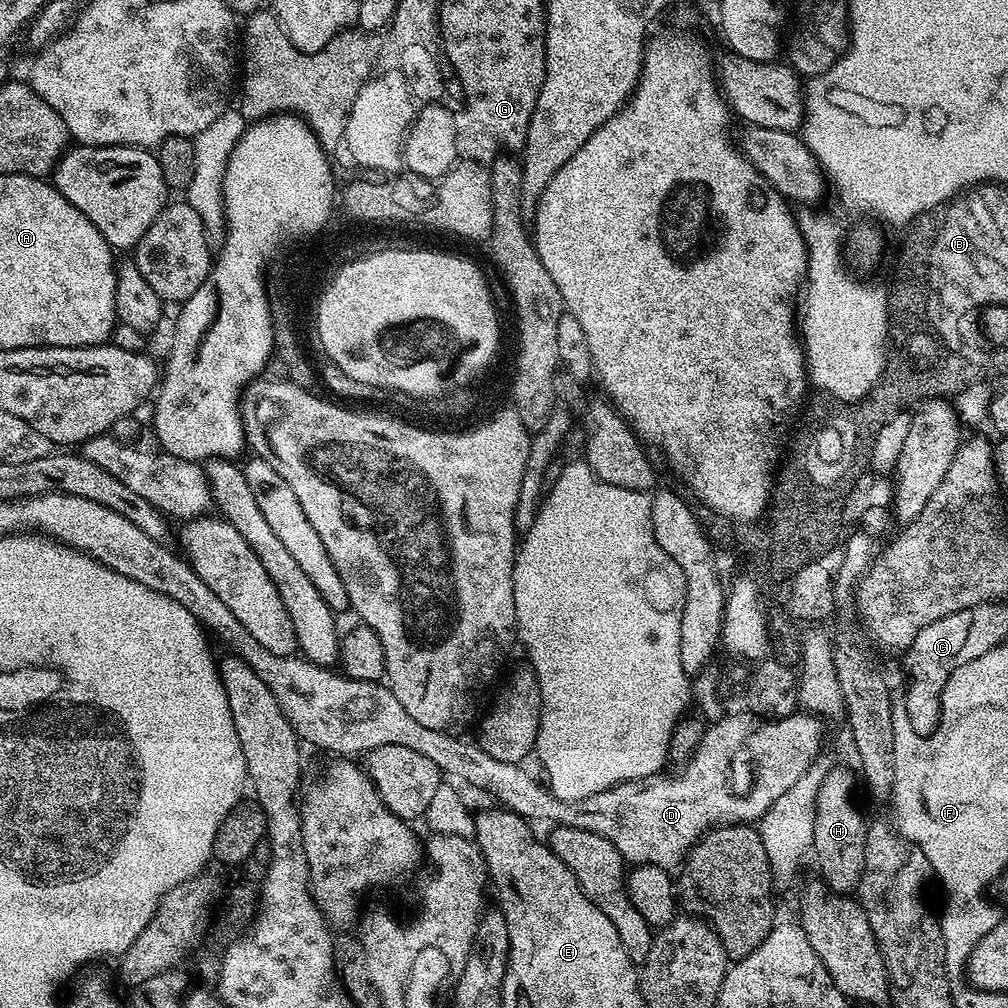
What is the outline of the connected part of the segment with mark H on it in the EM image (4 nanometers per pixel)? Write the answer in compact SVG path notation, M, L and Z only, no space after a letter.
M836 766L829 767L826 778L822 782L822 786L820 787L820 790L818 792L818 802L816 803L816 817L814 818L814 842L812 843L814 856L817 856L816 864L818 867L820 867L821 873L819 872L819 875L822 877L824 883L827 884L833 892L842 892L845 894L855 893L860 887L860 879L862 878L862 874L864 873L864 847L866 846L866 842L869 838L868 824L866 823L866 819L864 820L863 814L860 813L859 806L856 805L856 780L858 784L858 776L855 771L853 772L854 773L852 773L848 768L836 768Z

